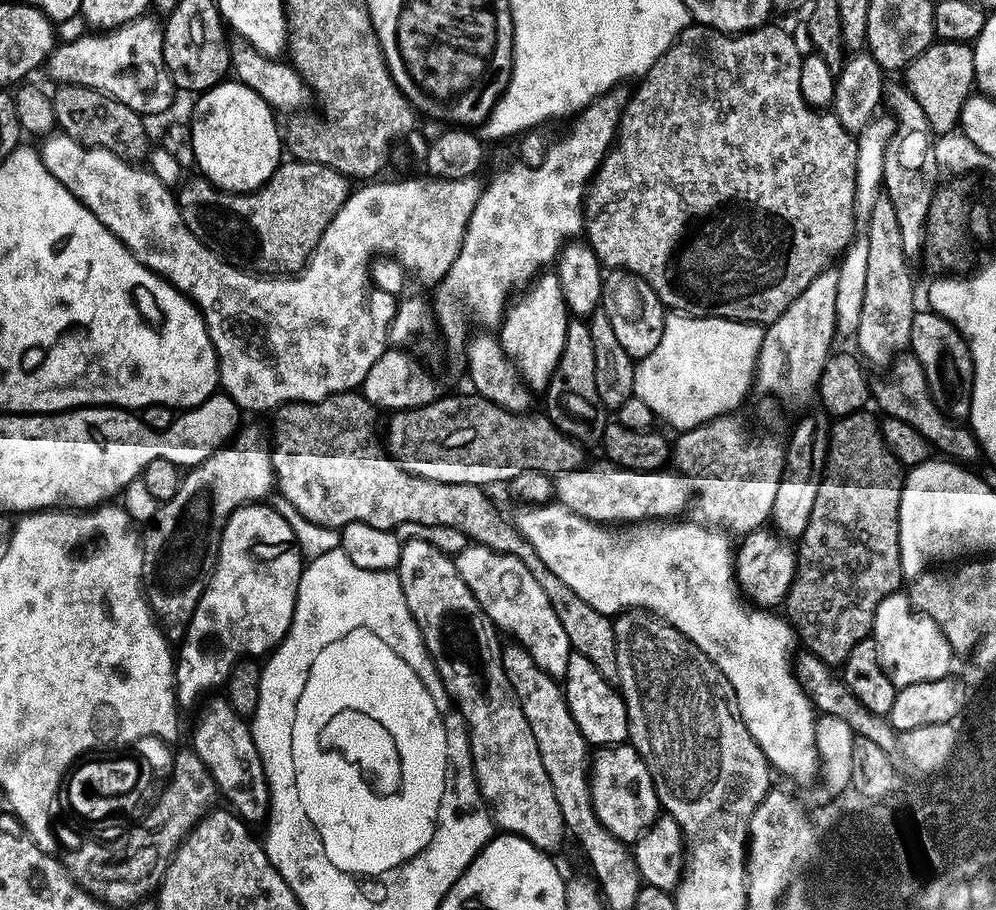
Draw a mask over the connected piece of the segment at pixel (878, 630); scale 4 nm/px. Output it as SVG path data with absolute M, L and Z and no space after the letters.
M903 591L891 592L878 606L870 636L878 646L880 665L896 689L914 682L942 680L951 673L954 653L950 642L931 618L912 607Z

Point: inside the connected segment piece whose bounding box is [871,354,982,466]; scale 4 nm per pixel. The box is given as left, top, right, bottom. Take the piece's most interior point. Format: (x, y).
(904, 394)

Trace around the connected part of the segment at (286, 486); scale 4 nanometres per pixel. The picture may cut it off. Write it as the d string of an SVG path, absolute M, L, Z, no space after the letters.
M349 390L347 392L339 392L338 394L334 394L333 396L326 397L325 400L319 400L318 402L314 402L313 404L281 404L279 408L275 409L274 415L276 416L272 420L272 432L270 428L270 447L272 450L272 469L276 471L276 488L278 492L281 492L282 495L288 499L288 504L290 507L293 508L294 511L297 512L298 515L301 516L304 520L309 520L312 524L317 524L320 528L333 528L333 530L339 530L344 528L348 524L353 524L354 522L362 522L366 526L378 526L379 528L387 528L389 530L395 530L398 526L402 526L406 522L418 522L419 524L425 524L426 526L454 526L454 530L462 530L462 534L466 534L469 538L469 541L472 541L476 544L482 544L487 548L494 550L495 552L501 552L502 554L510 554L514 558L518 558L522 561L522 563L530 570L530 574L534 574L534 578L538 578L538 586L542 586L542 590L546 590L546 598L550 598L550 602L554 606L554 614L558 614L558 622L562 622L562 630L566 630L566 638L570 638L570 642L572 643L573 649L582 653L583 656L586 658L590 658L590 662L594 662L594 666L600 673L607 678L607 680L615 681L616 675L618 674L618 654L616 653L616 647L614 646L614 626L612 625L612 620L609 619L607 616L603 616L598 610L594 610L594 606L590 606L590 602L582 602L582 598L578 598L578 594L574 594L574 590L570 590L570 586L566 586L566 582L562 582L562 578L558 578L558 574L554 574L554 570L550 570L550 566L546 566L546 562L542 562L542 558L538 558L538 554L534 552L534 546L530 544L524 537L524 535L516 529L515 523L511 519L508 520L506 517L503 516L502 513L496 509L496 504L494 501L491 500L490 497L487 496L485 489L481 487L479 484L451 484L450 482L434 482L433 480L427 480L426 478L422 478L421 476L415 476L414 474L410 474L406 470L402 470L402 466L398 461L396 461L393 456L389 456L385 445L382 443L381 437L378 435L378 428L376 432L376 416L378 416L378 410L375 406L372 405L369 400L363 396L359 391L356 390Z

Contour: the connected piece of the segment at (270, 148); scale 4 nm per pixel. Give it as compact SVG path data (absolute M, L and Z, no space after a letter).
M235 78L225 79L213 88L207 88L195 97L196 109L192 112L192 141L195 167L201 168L203 179L225 192L252 192L260 188L275 174L282 163L282 128L276 125L277 113L258 94Z

